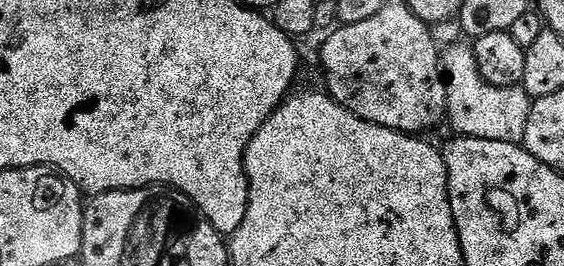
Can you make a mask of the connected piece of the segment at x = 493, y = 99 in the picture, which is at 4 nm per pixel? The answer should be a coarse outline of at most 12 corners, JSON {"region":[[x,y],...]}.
{"region":[[473,46],[441,52],[459,136],[521,144],[525,87],[488,85]]}

